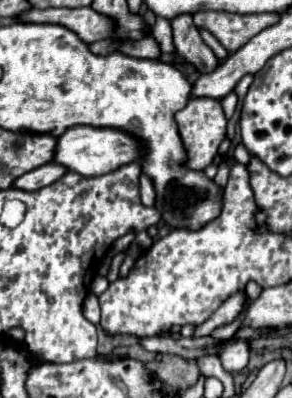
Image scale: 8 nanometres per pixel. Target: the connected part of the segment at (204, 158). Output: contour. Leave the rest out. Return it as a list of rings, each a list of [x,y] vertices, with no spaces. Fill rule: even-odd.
[[[198,97],[198,99],[190,99],[188,105],[176,113],[176,123],[178,123],[178,131],[180,137],[184,141],[184,147],[188,151],[188,165],[192,169],[206,169],[216,153],[218,147],[222,143],[222,139],[226,137],[226,117],[222,111],[222,105],[218,99],[208,99],[208,97]]]

